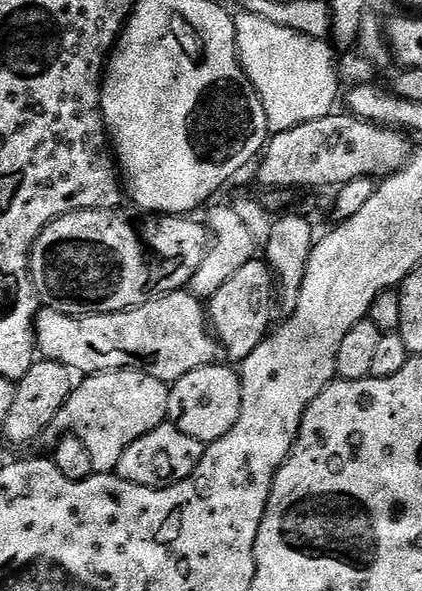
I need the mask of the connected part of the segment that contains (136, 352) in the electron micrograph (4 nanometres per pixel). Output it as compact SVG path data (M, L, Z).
M185 289L151 298L142 306L115 314L61 314L39 309L34 319L34 341L47 362L61 362L79 375L104 370L138 370L167 384L179 382L188 372L219 361L220 347L209 325L203 303Z

